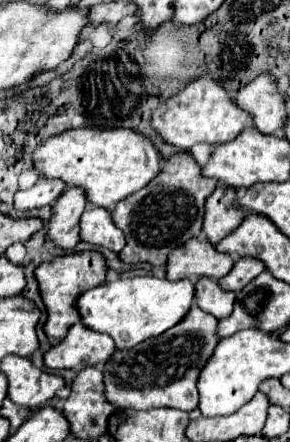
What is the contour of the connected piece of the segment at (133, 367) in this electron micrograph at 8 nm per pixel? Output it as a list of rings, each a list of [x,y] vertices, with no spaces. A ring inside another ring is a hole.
[[[192,305],[186,321],[168,329],[162,337],[154,341],[144,341],[128,351],[114,351],[114,355],[104,365],[104,389],[106,401],[118,409],[148,411],[156,407],[172,407],[180,411],[192,411],[198,405],[198,373],[210,359],[218,337],[218,321],[208,313],[202,313],[198,305]]]

